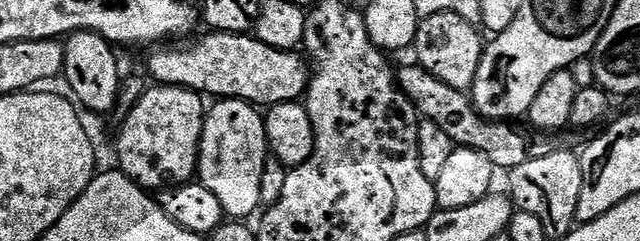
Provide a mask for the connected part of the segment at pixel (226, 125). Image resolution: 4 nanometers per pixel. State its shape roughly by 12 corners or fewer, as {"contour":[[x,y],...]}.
{"contour":[[224,98],[203,119],[197,178],[228,219],[261,206],[264,115]]}

